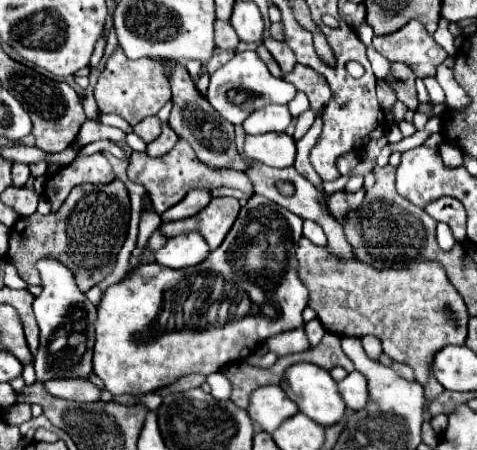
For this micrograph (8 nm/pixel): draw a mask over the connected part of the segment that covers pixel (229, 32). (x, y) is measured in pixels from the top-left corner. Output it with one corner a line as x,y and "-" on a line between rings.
216,20
214,24
216,28
216,46
222,48
222,50
230,50
230,52
236,52
236,46
240,44
236,32
232,30
232,26
228,22
222,22
222,20

